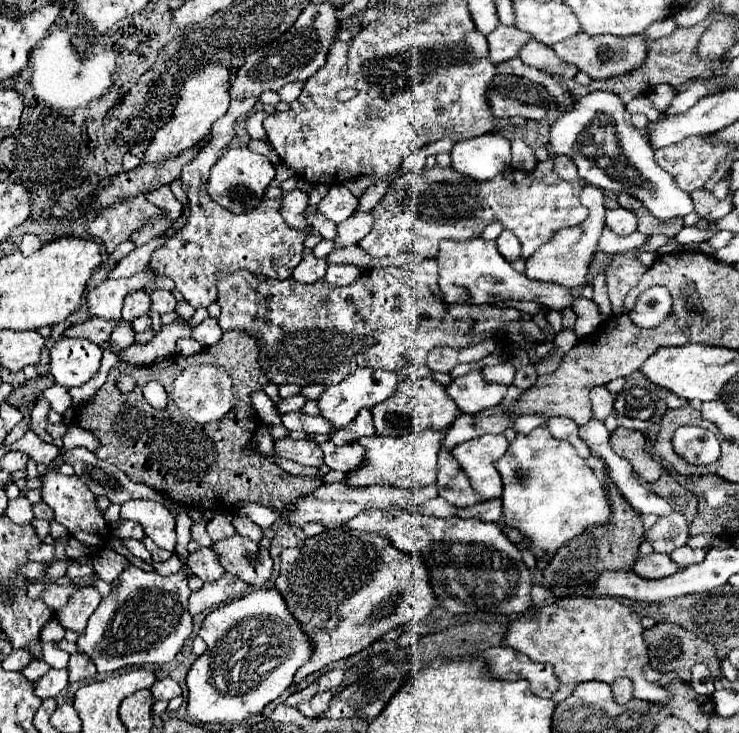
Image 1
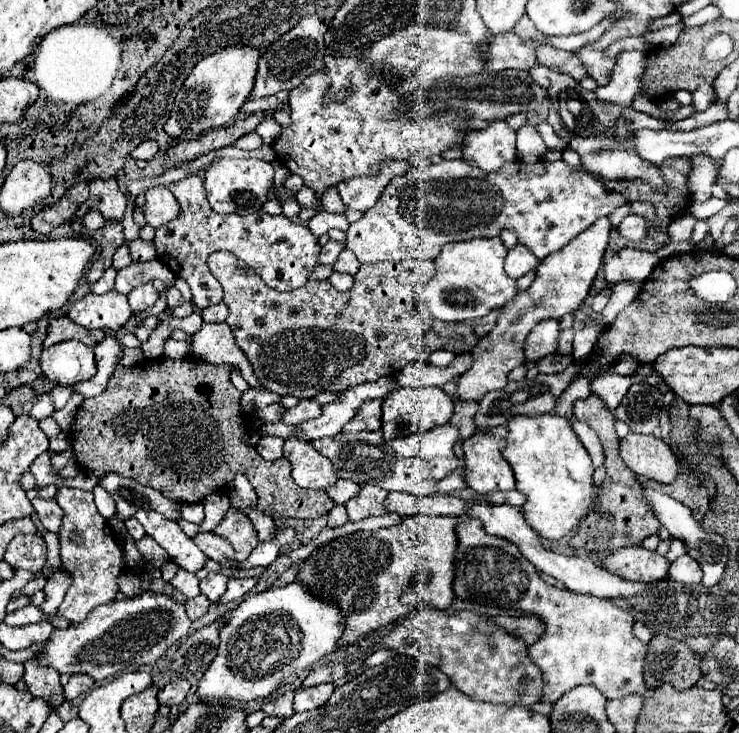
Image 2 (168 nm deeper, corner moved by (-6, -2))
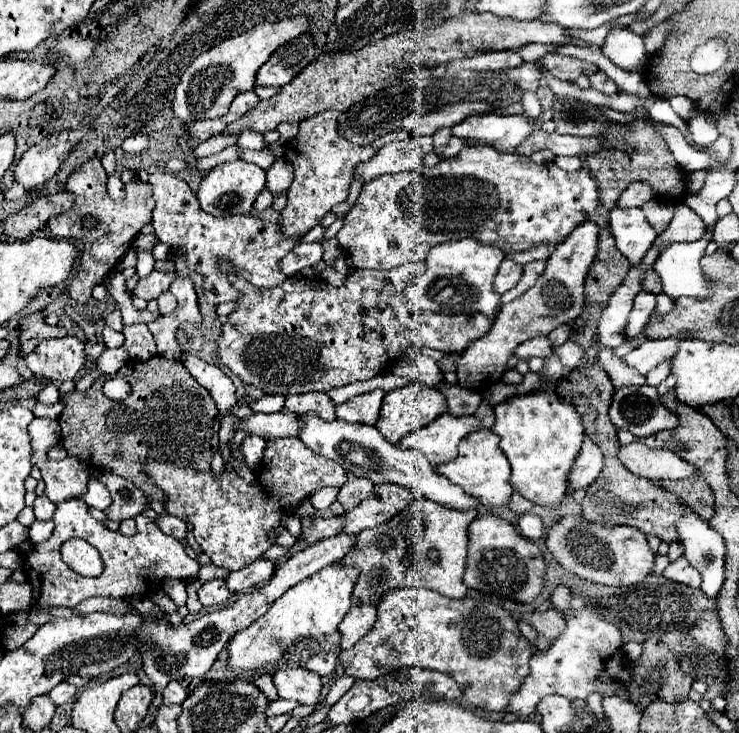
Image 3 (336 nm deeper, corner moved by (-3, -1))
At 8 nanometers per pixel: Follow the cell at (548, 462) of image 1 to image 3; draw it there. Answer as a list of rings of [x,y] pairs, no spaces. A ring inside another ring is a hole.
[[[553,353],[543,361],[543,369],[539,371],[539,375],[547,379],[545,389],[495,405],[495,423],[491,431],[501,437],[499,445],[511,463],[509,483],[517,493],[535,505],[559,507],[563,503],[565,493],[569,493],[565,477],[581,451],[585,435],[577,409],[555,393],[555,383],[563,377],[563,373],[563,365]]]

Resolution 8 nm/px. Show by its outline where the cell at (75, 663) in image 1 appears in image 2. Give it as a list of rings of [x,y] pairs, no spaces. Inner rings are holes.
[[[72,674],[70,682],[64,686],[64,694],[66,694],[66,700],[72,700],[78,694],[88,692],[92,688],[94,688],[94,678],[92,676],[88,676],[88,674]]]

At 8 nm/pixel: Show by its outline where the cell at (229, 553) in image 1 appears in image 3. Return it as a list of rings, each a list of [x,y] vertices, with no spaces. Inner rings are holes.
[[[159,515],[155,521],[157,521],[157,527],[159,527],[163,533],[173,535],[173,537],[177,537],[177,539],[185,539],[185,535],[187,535],[187,525],[185,525],[179,517],[175,517],[175,515]]]

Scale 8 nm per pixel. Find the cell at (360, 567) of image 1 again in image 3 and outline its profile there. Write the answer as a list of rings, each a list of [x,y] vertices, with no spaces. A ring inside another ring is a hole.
[[[415,497],[411,505],[407,505],[389,521],[373,529],[361,531],[357,535],[359,537],[357,549],[353,549],[353,553],[349,553],[349,557],[341,561],[343,565],[353,565],[361,569],[353,597],[357,601],[379,601],[381,599],[379,593],[385,593],[391,587],[419,587],[419,585],[439,591],[445,597],[453,597],[453,599],[465,597],[467,587],[463,585],[463,573],[467,565],[467,543],[469,543],[467,527],[475,517],[477,517],[477,509],[451,509],[435,501],[429,501],[427,497]]]

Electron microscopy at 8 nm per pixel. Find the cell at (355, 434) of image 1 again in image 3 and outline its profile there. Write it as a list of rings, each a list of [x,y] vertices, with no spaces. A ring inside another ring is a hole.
[[[375,389],[365,395],[351,397],[349,401],[345,401],[337,407],[337,417],[343,421],[349,421],[349,423],[375,425],[375,421],[379,417],[383,395],[385,395],[383,389]]]

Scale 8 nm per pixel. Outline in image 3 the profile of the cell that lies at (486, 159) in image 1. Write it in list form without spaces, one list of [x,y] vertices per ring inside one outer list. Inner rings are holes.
[[[471,115],[467,119],[461,121],[461,125],[453,125],[451,133],[457,137],[465,137],[471,141],[483,141],[491,147],[495,147],[497,151],[505,151],[511,153],[525,137],[529,137],[533,133],[535,125],[529,121],[527,115]]]

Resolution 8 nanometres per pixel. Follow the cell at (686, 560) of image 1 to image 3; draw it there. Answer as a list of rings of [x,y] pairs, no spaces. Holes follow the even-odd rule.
[[[679,557],[675,563],[671,563],[663,571],[663,577],[671,579],[671,581],[677,581],[677,583],[683,583],[683,585],[689,585],[689,587],[699,587],[701,585],[701,575],[689,565],[689,561],[685,557]]]

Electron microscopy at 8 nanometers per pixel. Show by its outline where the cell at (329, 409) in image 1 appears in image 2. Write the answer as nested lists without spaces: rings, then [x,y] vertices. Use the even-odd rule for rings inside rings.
[[[382,376],[376,382],[362,382],[338,394],[336,402],[322,406],[322,416],[314,418],[312,422],[300,424],[300,432],[304,440],[318,440],[326,436],[336,436],[342,432],[342,426],[350,422],[360,406],[368,400],[386,398],[390,390],[396,388],[396,380],[392,376]]]

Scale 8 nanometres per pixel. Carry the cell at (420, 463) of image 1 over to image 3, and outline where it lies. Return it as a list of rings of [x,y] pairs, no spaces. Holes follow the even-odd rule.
[[[443,413],[429,425],[405,435],[399,445],[419,449],[431,463],[439,465],[457,457],[459,441],[477,429],[481,429],[481,421],[475,415],[455,417],[451,413]]]

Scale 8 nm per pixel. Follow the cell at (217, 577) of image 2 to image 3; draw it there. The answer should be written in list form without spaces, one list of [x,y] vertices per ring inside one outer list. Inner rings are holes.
[[[213,579],[213,581],[205,583],[205,585],[199,589],[199,601],[201,601],[205,607],[221,605],[221,603],[225,603],[229,597],[233,597],[233,593],[227,589],[227,585],[225,585],[223,579]]]

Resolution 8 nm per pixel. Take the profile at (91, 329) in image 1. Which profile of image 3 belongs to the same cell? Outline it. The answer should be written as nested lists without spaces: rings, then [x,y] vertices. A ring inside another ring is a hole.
[[[41,311],[25,315],[19,321],[19,341],[21,341],[19,357],[29,355],[35,349],[35,345],[45,339],[57,339],[57,337],[65,337],[65,335],[67,335],[67,331],[63,327],[47,325]]]

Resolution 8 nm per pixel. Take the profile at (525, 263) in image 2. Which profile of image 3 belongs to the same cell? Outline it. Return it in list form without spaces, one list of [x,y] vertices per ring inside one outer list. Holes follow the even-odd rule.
[[[505,257],[503,263],[501,263],[501,267],[499,267],[499,271],[497,271],[495,283],[493,283],[495,293],[503,295],[505,291],[513,289],[519,283],[521,275],[523,275],[523,267],[519,263],[515,263],[515,261],[511,261],[511,259]]]

